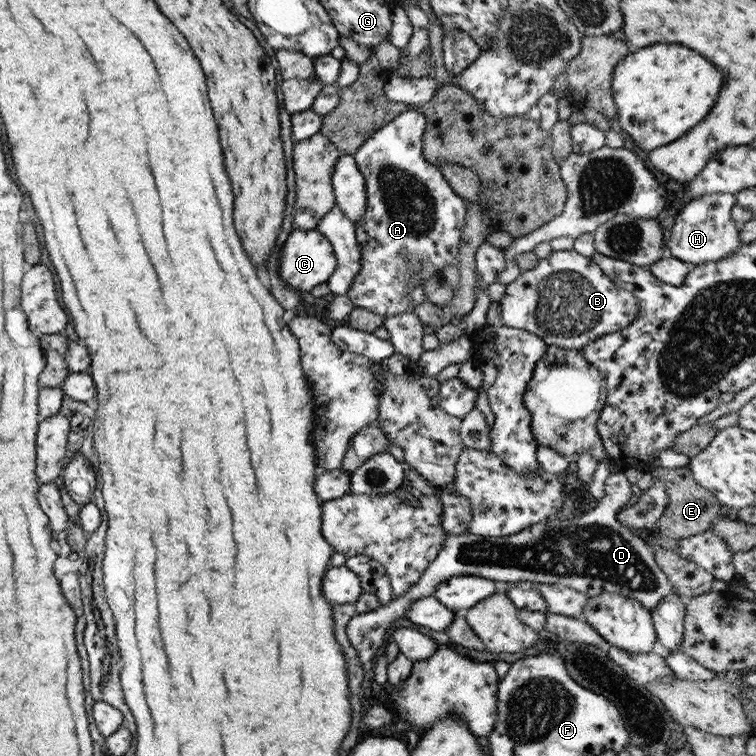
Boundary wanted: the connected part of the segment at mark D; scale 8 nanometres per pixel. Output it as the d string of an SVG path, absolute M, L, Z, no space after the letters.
M610 472L604 479L603 497L591 510L585 510L575 518L561 518L550 515L543 522L517 534L505 537L484 537L471 534L445 533L445 540L437 556L427 565L416 584L411 585L399 597L390 599L383 607L353 615L345 626L347 639L364 667L375 660L385 646L387 634L399 620L403 620L407 608L417 598L433 597L436 586L458 575L479 576L493 583L537 582L538 584L562 585L588 597L605 592L633 598L653 610L659 598L676 596L673 586L654 561L650 547L637 535L620 526L615 512L626 506L636 496L636 489L623 473Z

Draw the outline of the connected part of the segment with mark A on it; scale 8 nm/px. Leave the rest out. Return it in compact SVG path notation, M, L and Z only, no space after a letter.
M412 109L400 112L387 124L377 129L372 135L369 135L352 155L361 176L365 179L365 199L367 199L367 202L365 202L365 214L361 214L361 220L354 225L355 242L359 249L359 265L361 265L361 268L357 270L357 274L355 274L355 278L353 278L353 282L351 282L351 286L349 286L346 295L347 298L351 300L354 307L365 308L370 312L381 314L384 317L407 311L409 292L409 290L407 290L407 281L409 281L407 280L407 277L411 275L411 271L415 271L415 266L413 266L415 261L417 261L417 274L415 275L421 277L421 281L425 282L429 277L432 277L437 274L439 270L445 268L447 263L457 263L457 258L459 258L459 254L457 254L457 245L459 245L459 241L461 241L463 219L465 219L465 211L467 211L467 208L465 208L465 201L449 188L449 184L448 182L445 182L445 179L440 173L440 169L435 165L427 163L425 158L421 155L421 134L423 133L424 127L425 119L419 110Z

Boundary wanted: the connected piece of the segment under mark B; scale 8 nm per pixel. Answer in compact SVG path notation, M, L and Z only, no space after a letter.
M573 250L551 251L546 257L540 257L535 267L521 271L513 282L505 285L504 292L498 302L500 324L528 331L545 342L546 347L581 351L601 336L623 330L636 317L636 299L627 290L615 286L591 258Z

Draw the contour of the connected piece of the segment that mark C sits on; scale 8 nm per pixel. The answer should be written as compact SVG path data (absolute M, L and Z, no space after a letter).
M315 229L291 231L283 246L281 246L281 258L278 262L278 273L281 281L285 285L297 289L302 295L309 295L311 288L317 284L327 282L329 275L335 269L336 258L332 251L332 246Z

